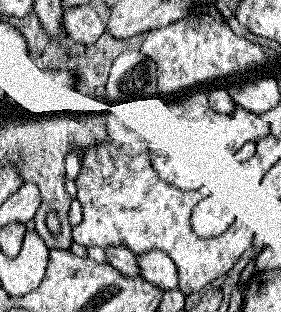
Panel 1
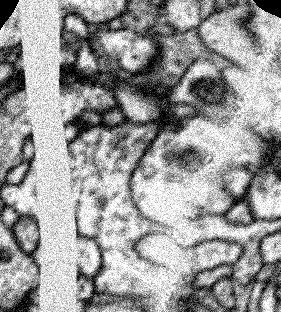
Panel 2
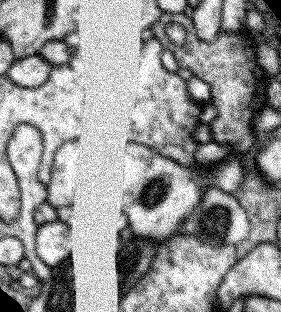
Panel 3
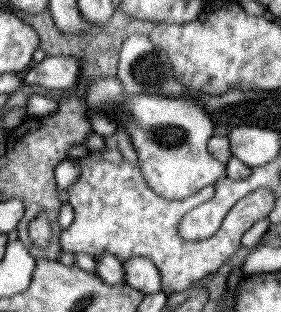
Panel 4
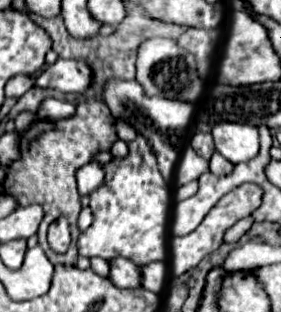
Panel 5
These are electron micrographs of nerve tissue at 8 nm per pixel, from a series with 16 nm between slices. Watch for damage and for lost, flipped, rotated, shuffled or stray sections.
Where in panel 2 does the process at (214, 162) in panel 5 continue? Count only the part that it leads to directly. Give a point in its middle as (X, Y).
(239, 213)

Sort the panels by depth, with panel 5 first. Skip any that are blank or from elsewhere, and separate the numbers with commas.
5, 4, 3, 1, 2

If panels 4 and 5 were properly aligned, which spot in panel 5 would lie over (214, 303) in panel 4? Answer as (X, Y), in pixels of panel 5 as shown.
(193, 299)

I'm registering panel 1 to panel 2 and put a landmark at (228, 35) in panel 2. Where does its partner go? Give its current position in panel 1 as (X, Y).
(134, 13)

